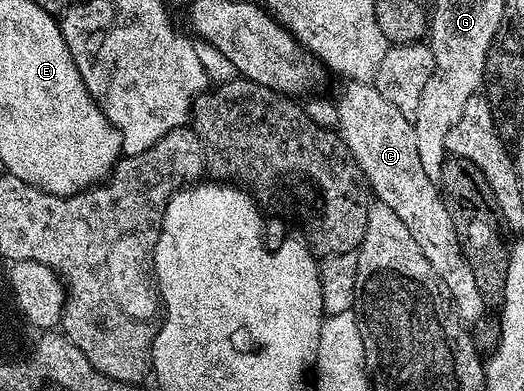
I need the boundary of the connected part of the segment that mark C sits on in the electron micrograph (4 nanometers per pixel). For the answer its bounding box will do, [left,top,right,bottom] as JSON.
[336,81,487,326]

